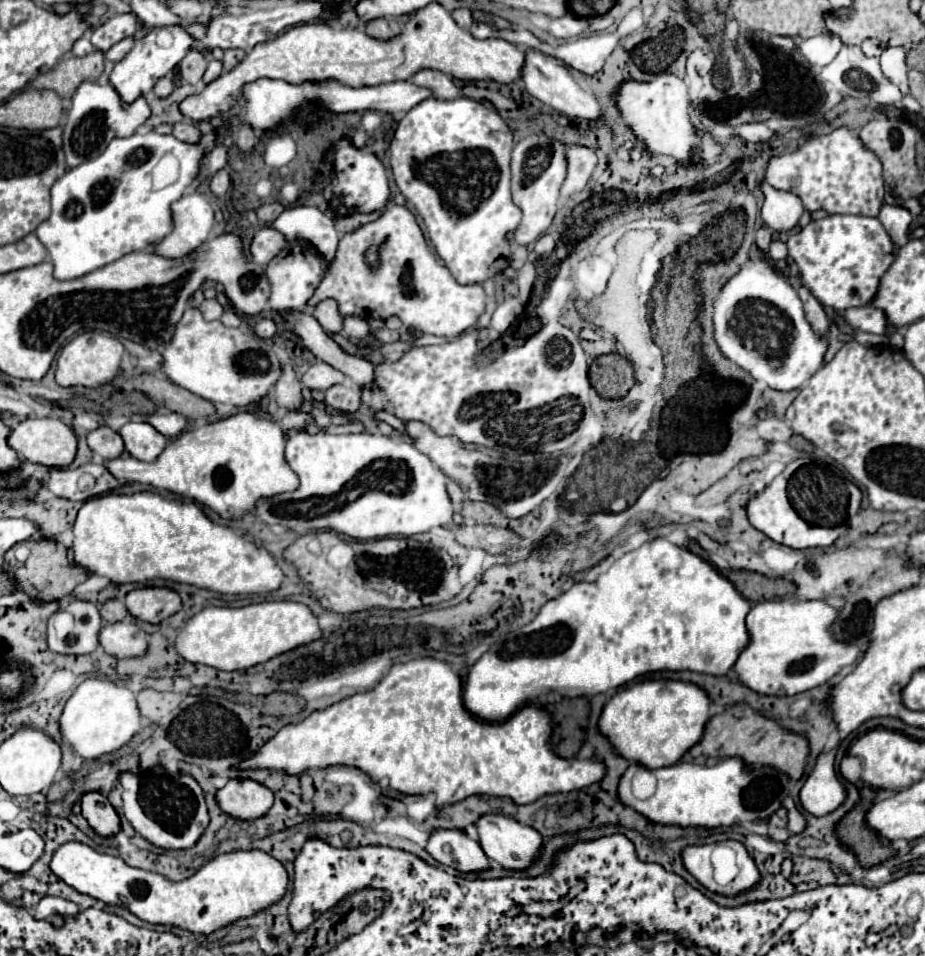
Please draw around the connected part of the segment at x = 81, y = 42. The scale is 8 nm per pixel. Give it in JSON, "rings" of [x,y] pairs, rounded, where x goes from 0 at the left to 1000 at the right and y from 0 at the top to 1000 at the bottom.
{"rings":[[[95,37],[86,39],[86,41],[80,45],[80,49],[78,49],[78,55],[80,55],[80,58],[84,58],[84,60],[89,60],[89,58],[95,58],[95,55],[99,55],[99,53],[102,53],[102,47],[97,45]]]}

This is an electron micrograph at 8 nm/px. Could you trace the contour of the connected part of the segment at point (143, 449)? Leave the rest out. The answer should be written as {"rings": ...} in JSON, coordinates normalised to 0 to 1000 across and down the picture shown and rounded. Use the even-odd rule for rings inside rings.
{"rings":[[[136,442],[128,449],[134,459],[136,472],[151,482],[169,482],[169,478],[177,472],[182,459],[171,453],[162,442]]]}

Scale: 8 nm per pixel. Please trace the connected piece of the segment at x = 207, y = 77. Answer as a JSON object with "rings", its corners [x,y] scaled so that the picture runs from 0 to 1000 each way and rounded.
{"rings":[[[227,62],[227,66],[225,66],[225,72],[223,72],[221,81],[218,81],[218,87],[221,87],[221,89],[225,89],[229,83],[236,83],[238,78],[240,78],[240,66],[238,66],[238,64],[231,64],[231,62]]]}

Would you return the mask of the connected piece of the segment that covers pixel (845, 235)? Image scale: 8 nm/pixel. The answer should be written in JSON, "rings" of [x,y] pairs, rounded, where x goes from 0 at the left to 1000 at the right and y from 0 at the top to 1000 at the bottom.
{"rings":[[[897,225],[891,229],[876,231],[867,242],[854,246],[850,250],[852,267],[863,277],[865,294],[869,300],[891,319],[902,323],[917,323],[917,321],[934,321],[947,309],[951,290],[964,277],[969,269],[969,258],[962,252],[962,246],[951,235],[949,229],[934,227],[934,225]]]}

